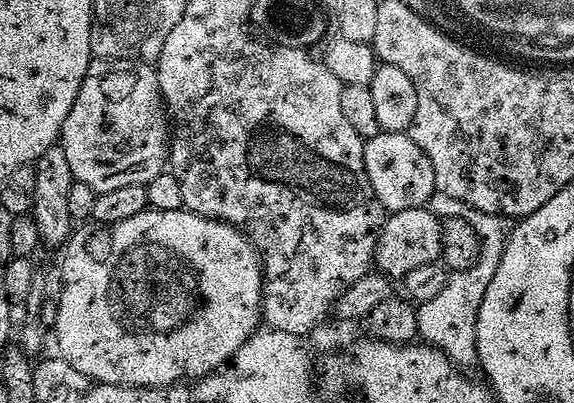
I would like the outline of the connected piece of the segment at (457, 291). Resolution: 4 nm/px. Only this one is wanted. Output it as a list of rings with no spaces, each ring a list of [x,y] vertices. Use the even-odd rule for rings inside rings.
[[[464,207],[461,215],[467,219],[469,226],[473,226],[473,230],[477,230],[477,238],[481,242],[477,262],[460,272],[451,272],[443,289],[434,298],[429,298],[429,302],[418,305],[415,313],[418,339],[444,352],[456,368],[467,370],[470,364],[472,367],[476,363],[477,310],[481,310],[481,298],[485,298],[485,290],[489,290],[489,281],[497,271],[497,262],[501,262],[509,224],[502,216],[485,214],[476,208]]]

